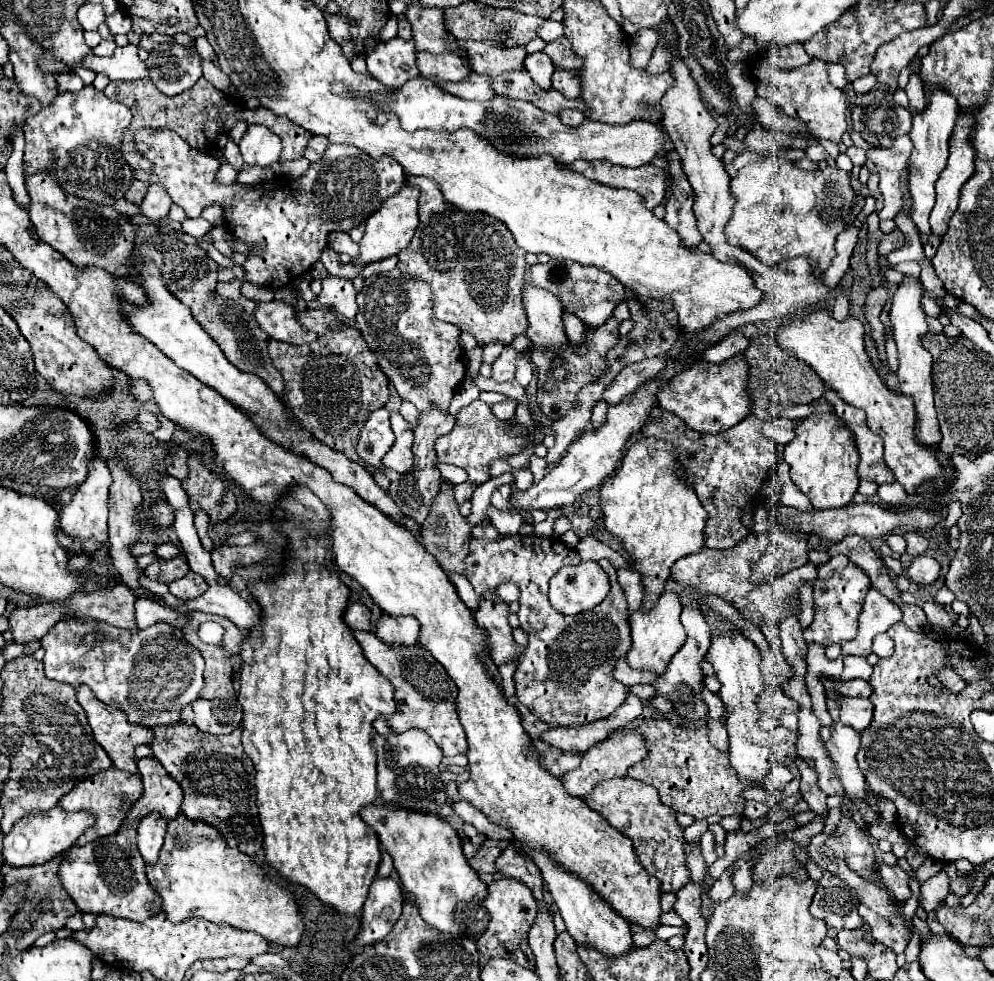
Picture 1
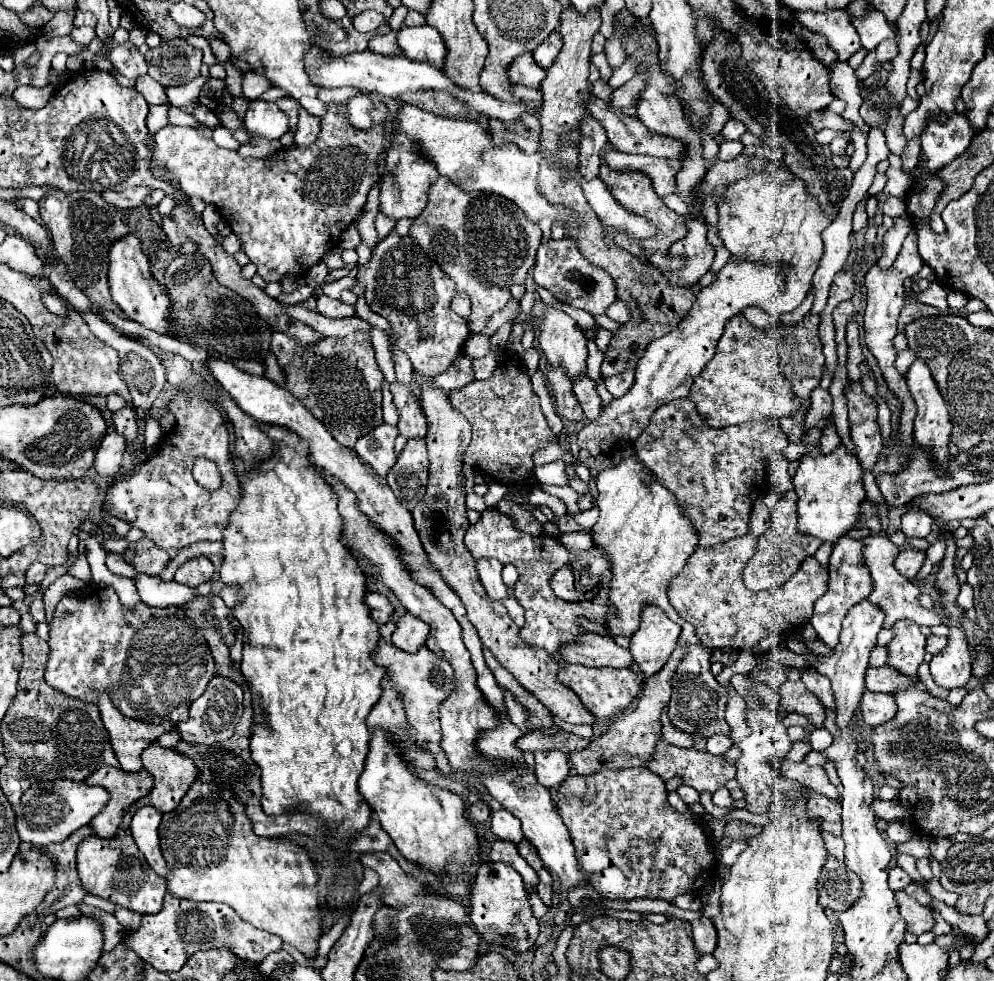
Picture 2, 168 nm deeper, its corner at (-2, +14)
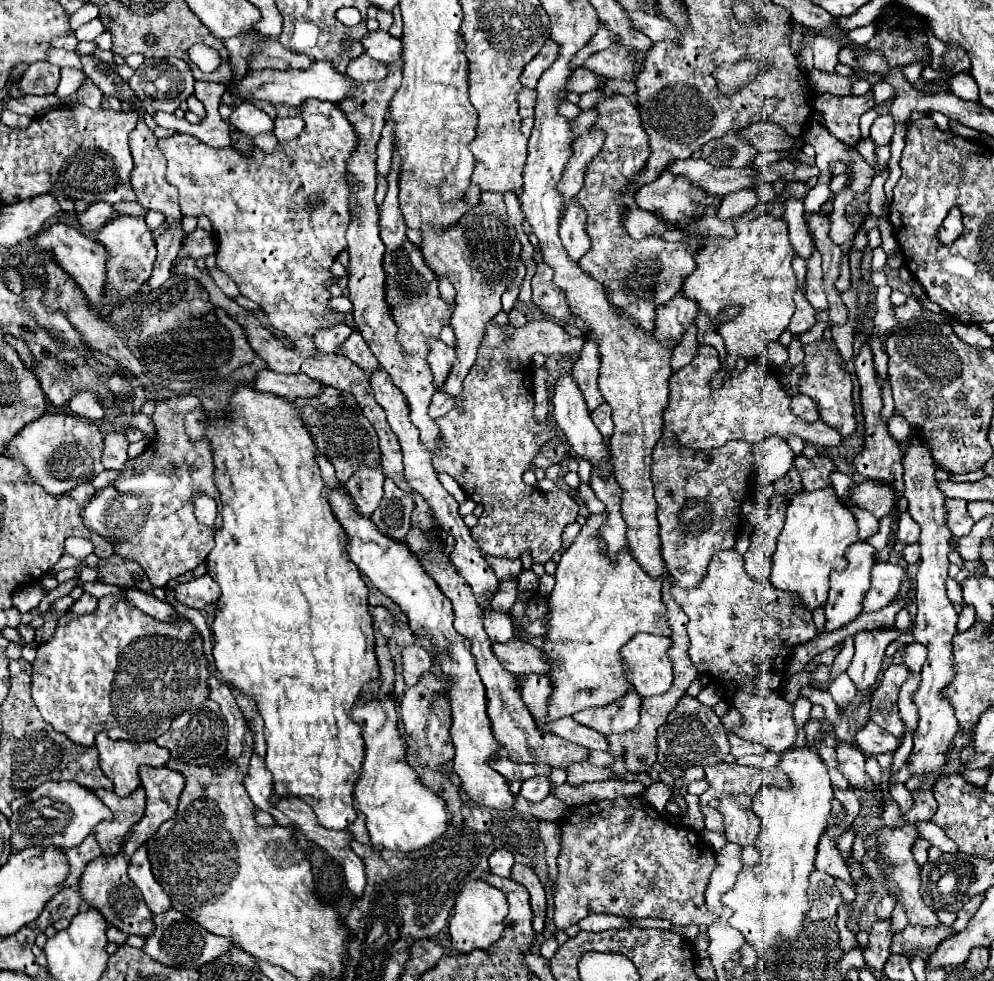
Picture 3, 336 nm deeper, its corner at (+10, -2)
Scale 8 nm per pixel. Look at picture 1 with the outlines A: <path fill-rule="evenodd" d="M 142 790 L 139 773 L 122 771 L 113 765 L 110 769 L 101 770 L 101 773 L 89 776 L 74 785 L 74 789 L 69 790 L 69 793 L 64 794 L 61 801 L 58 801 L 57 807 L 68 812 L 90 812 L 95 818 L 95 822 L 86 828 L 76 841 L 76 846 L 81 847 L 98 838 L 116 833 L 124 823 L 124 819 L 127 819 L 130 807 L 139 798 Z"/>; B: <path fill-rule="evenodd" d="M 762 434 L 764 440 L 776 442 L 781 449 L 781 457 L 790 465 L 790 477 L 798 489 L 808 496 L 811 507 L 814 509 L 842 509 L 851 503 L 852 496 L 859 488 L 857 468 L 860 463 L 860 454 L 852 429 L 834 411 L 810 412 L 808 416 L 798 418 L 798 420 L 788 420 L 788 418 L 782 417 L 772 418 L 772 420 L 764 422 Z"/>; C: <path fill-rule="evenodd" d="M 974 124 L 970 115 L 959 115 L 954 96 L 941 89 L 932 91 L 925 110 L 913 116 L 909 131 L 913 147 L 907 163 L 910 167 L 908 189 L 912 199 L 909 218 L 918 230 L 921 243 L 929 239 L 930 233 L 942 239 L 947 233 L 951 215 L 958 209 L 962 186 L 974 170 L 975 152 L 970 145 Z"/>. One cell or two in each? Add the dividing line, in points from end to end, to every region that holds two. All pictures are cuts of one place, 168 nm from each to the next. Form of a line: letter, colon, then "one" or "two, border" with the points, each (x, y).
A: one
B: two, border (794, 420), (792, 428), (794, 435), (781, 449)
C: two, border (959, 115), (949, 135), (947, 160), (934, 185), (935, 198), (928, 216), (931, 232)

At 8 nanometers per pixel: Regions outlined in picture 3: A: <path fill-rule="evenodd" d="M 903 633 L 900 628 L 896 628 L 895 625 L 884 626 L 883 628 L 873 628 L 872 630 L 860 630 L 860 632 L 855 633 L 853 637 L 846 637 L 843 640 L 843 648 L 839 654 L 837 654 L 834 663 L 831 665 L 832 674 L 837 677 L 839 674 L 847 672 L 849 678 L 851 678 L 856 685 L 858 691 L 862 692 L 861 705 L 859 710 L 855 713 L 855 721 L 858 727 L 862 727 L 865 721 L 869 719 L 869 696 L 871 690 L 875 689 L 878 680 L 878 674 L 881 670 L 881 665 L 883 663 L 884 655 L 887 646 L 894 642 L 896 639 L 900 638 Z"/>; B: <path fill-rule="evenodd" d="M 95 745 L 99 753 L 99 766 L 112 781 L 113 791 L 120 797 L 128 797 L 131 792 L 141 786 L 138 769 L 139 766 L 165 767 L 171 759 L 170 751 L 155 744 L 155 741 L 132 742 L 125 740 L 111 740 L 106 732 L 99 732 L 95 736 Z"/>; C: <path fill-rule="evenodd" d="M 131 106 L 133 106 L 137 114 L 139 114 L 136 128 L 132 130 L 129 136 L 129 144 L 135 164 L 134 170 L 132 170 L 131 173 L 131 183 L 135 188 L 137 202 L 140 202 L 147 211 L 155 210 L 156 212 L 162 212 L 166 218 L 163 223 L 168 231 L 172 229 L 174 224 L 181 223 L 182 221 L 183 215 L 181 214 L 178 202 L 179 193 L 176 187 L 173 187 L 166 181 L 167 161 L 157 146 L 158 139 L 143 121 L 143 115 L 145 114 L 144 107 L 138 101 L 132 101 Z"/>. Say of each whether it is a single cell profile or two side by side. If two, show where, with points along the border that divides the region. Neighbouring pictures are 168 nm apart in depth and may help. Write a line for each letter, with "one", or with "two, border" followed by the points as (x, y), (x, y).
A: two, border (853, 637), (854, 652), (847, 671)
B: one
C: one

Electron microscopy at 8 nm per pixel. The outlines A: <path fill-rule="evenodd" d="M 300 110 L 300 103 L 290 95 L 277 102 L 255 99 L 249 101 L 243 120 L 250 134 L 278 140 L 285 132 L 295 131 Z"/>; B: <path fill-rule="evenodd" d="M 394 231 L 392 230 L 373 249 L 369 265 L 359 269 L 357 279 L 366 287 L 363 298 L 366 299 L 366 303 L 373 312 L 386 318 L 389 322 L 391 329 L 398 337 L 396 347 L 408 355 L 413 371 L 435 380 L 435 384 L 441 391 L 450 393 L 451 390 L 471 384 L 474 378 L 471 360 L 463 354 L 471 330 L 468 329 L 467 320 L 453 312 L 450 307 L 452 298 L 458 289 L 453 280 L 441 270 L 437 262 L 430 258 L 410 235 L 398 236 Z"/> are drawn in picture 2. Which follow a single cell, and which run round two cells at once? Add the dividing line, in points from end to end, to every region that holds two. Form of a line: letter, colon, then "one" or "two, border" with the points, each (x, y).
A: two, border (277, 102), (277, 106), (287, 116), (290, 130)
B: two, border (462, 354), (458, 354), (445, 370), (432, 378)

